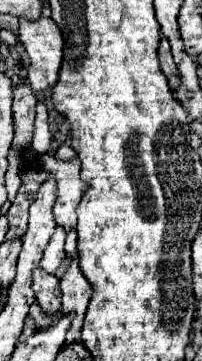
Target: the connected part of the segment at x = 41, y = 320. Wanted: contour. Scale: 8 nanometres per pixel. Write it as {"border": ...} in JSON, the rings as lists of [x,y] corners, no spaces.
{"border":[[[34,302],[30,306],[29,315],[34,319],[34,321],[37,325],[36,328],[38,330],[46,329],[52,323],[52,319],[50,318],[50,316],[45,315],[41,311],[40,306],[36,302]]]}

